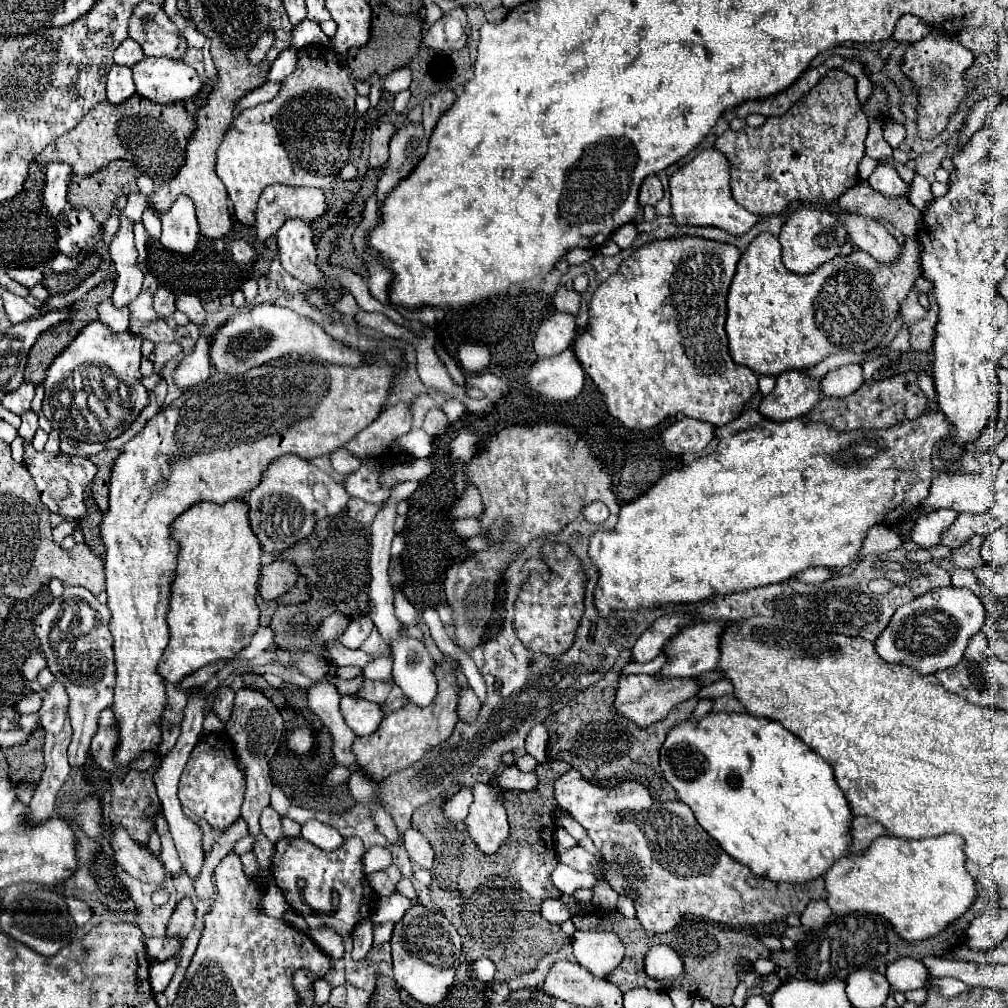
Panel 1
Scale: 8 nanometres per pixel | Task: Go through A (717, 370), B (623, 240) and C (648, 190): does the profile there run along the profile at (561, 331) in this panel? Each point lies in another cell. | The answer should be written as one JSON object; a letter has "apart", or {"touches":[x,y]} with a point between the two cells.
{"A":{"touches":[573,340]},"B":"apart","C":"apart"}

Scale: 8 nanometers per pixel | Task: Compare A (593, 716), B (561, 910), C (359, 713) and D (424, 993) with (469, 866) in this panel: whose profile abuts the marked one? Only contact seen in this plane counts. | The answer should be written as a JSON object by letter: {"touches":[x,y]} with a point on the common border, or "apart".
{"A":{"touches":[560,760]},"B":{"touches":[543,916]},"C":"apart","D":{"touches":[454,926]}}

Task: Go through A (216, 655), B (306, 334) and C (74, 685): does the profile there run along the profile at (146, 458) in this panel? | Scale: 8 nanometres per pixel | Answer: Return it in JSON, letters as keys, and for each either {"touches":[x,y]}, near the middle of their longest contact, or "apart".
{"A":{"touches":[175,572]},"B":{"touches":[292,353]},"C":{"touches":[113,653]}}

